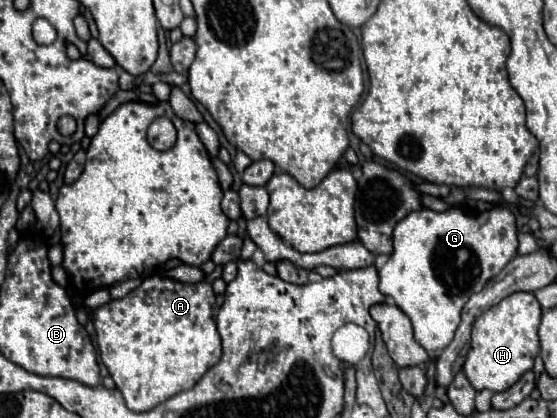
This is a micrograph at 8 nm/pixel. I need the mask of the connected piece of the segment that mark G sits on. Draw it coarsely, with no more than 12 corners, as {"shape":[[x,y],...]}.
{"shape":[[420,208],[380,292],[428,352],[516,254],[512,210]]}

